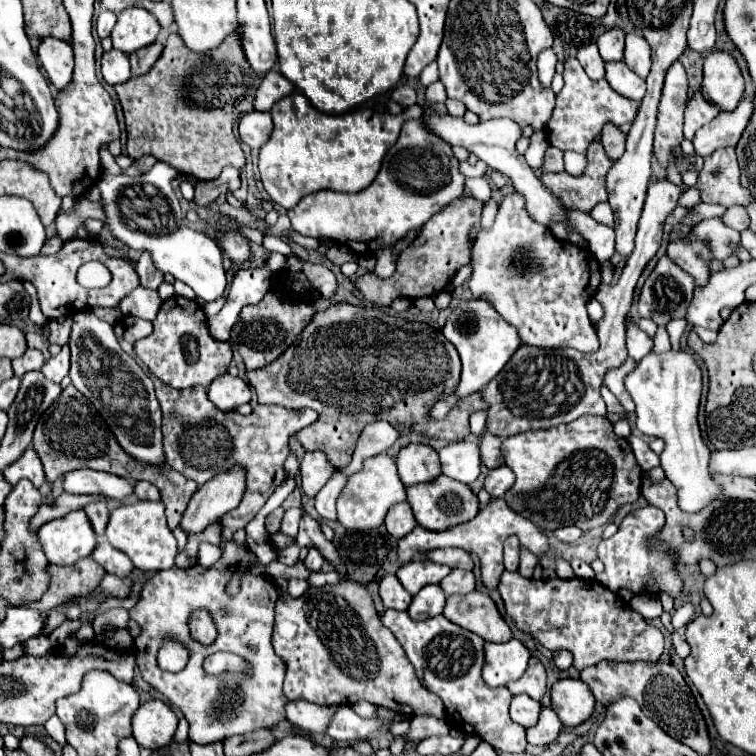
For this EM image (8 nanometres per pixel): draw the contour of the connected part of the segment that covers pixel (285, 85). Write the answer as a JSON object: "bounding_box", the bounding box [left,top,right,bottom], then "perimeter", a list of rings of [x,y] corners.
{"bounding_box":[253,71,295,111],"perimeter":[[[269,71],[255,93],[253,105],[257,111],[269,111],[279,99],[293,93],[293,89],[295,89],[293,83],[289,83],[279,71]]]}

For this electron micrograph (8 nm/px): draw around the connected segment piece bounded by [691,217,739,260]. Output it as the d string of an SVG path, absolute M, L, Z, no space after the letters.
M718 217L701 221L697 227L692 229L691 236L693 239L707 243L716 260L724 260L731 255L735 255L731 245L739 243L739 233L725 227Z

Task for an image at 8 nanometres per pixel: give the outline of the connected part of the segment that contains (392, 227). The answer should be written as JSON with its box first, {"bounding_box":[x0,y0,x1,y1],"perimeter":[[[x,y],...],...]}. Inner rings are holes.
{"bounding_box":[289,119,465,253],"perimeter":[[[409,119],[403,123],[397,143],[387,151],[381,171],[375,181],[359,193],[317,191],[305,195],[295,209],[289,209],[291,227],[301,235],[315,239],[331,239],[347,245],[355,253],[375,253],[377,249],[393,247],[411,229],[421,229],[427,219],[445,205],[461,197],[465,191],[465,175],[459,171],[459,161],[453,149],[437,139],[423,123],[423,119]],[[401,205],[407,209],[401,215]]]}

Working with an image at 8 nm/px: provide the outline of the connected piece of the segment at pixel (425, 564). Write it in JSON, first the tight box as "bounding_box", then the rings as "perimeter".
{"bounding_box":[397,559,451,595],"perimeter":[[[417,559],[417,561],[409,561],[405,563],[399,571],[397,577],[403,583],[403,587],[415,595],[419,593],[421,587],[429,585],[429,583],[439,583],[451,569],[447,565],[437,565],[425,559]]]}

